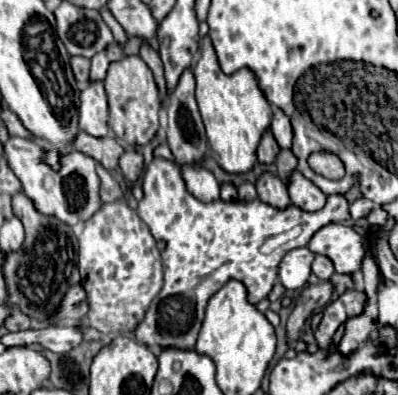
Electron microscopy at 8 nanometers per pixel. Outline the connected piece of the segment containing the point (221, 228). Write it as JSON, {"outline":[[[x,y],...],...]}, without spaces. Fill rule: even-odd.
{"outline":[[[153,158],[153,162],[147,166],[143,176],[143,192],[145,198],[139,202],[137,214],[149,226],[153,238],[165,240],[167,244],[161,252],[165,280],[145,318],[131,334],[147,348],[159,346],[159,350],[193,350],[209,298],[219,292],[219,288],[223,288],[229,280],[239,280],[247,288],[249,304],[261,302],[271,292],[277,280],[279,262],[289,250],[307,246],[313,234],[327,224],[351,220],[349,202],[343,194],[331,194],[319,212],[303,212],[295,206],[279,212],[277,208],[263,204],[259,198],[251,202],[201,202],[187,192],[179,168],[165,158]],[[295,226],[303,226],[295,240],[289,240],[271,254],[261,252],[267,238],[283,234]]]}

